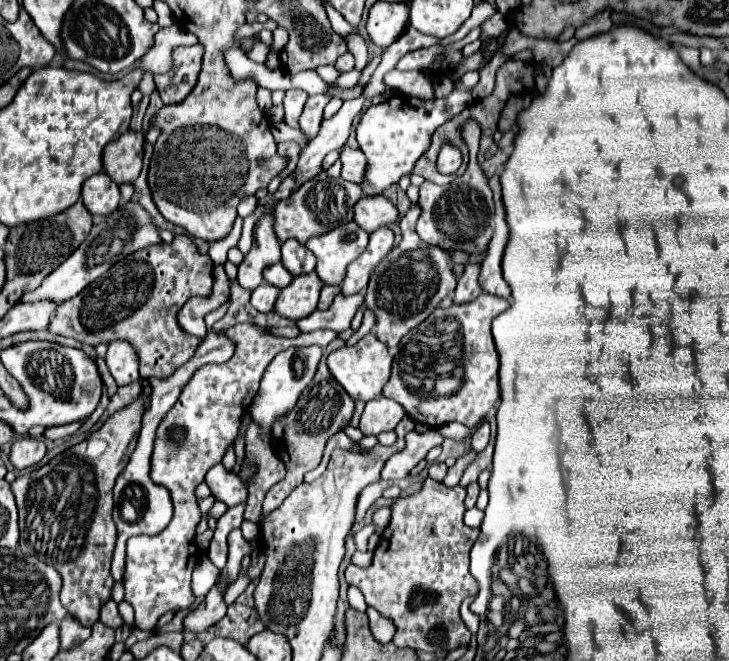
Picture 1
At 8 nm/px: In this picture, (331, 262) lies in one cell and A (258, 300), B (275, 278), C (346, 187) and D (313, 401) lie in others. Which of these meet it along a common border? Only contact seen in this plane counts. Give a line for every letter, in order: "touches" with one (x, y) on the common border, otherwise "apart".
A: apart
B: apart
C: touches (329, 230)
D: apart

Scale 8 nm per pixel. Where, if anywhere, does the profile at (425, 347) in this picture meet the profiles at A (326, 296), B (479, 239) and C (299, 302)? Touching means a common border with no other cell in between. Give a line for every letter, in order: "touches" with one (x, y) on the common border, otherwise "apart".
A: apart
B: apart
C: apart

